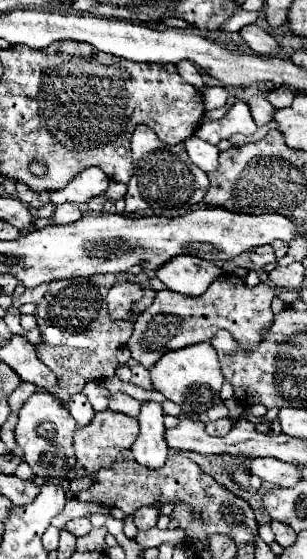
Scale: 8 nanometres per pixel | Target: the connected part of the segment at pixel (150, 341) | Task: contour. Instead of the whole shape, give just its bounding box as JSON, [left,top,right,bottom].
[107,273,275,369]

